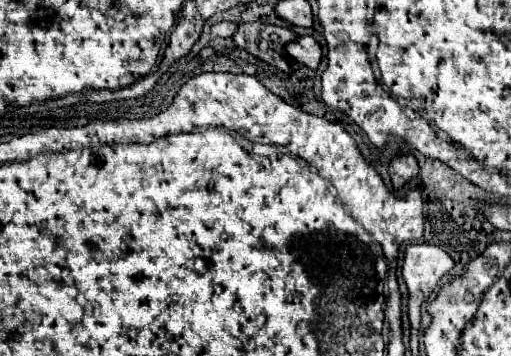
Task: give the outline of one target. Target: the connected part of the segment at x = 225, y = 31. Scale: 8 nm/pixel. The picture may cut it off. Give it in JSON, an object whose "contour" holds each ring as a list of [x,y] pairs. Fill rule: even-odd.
{"contour":[[[214,23],[212,25],[212,33],[214,35],[218,35],[218,37],[232,37],[234,35],[234,31],[236,31],[236,27],[238,25],[234,25],[234,23]]]}

